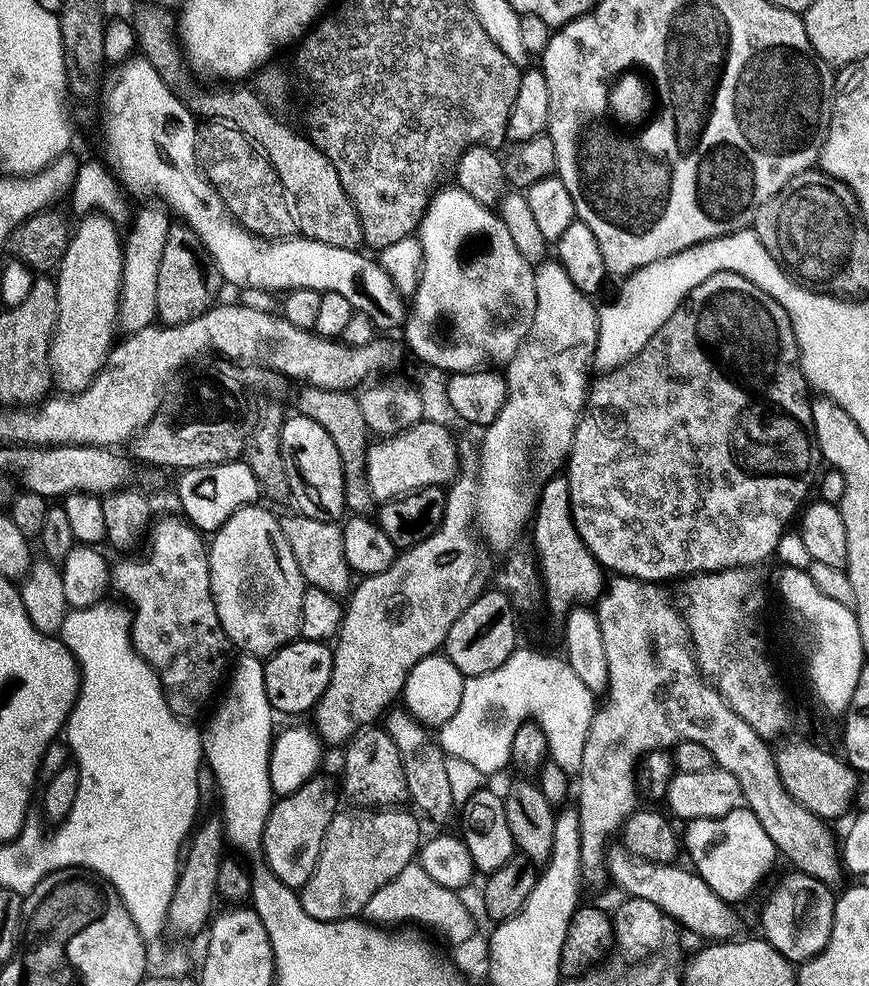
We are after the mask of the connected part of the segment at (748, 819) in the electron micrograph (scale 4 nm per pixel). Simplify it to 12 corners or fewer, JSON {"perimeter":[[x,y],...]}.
{"perimeter":[[747,806],[687,821],[691,867],[739,905],[778,860]]}

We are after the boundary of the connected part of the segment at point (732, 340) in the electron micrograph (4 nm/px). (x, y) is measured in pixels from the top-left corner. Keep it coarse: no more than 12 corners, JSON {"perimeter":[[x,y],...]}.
{"perimeter":[[733,272],[595,377],[601,568],[759,565],[822,457],[786,310]]}

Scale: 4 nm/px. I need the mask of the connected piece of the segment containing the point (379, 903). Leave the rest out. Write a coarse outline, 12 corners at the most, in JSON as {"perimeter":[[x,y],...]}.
{"perimeter":[[418,860],[364,907],[380,926],[442,924],[462,956],[485,957],[455,889]]}

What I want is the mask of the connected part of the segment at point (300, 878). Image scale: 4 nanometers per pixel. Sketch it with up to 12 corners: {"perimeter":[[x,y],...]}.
{"perimeter":[[317,774],[273,803],[262,859],[288,888],[314,874],[338,811]]}

